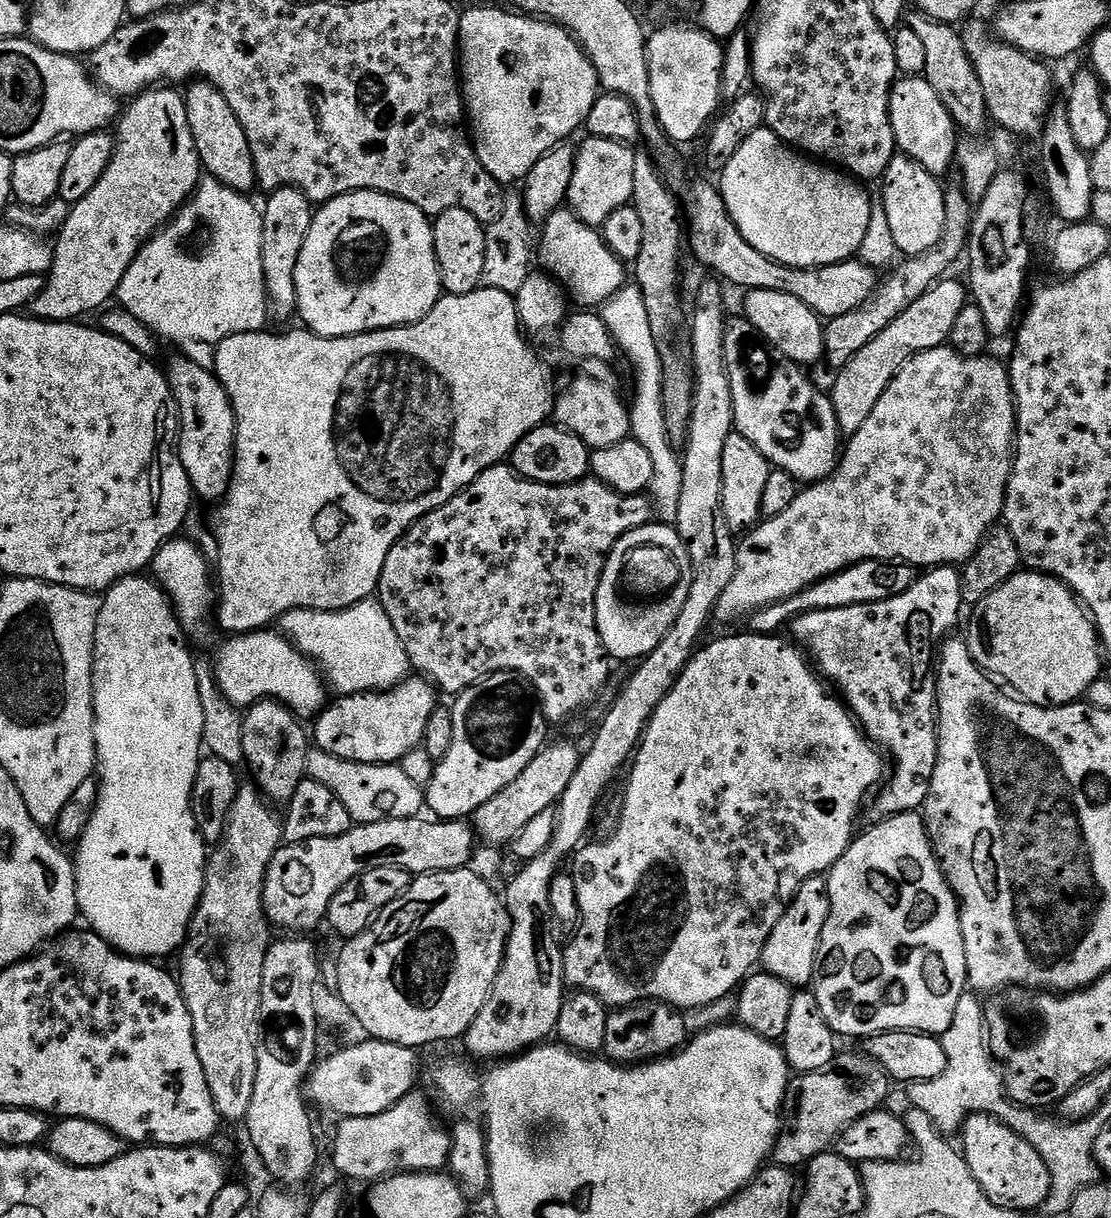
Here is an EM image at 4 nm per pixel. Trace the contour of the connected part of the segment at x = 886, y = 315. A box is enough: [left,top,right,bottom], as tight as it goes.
[823,186,974,370]

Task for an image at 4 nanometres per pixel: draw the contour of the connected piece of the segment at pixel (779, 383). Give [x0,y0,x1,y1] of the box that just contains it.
[724,319,842,485]

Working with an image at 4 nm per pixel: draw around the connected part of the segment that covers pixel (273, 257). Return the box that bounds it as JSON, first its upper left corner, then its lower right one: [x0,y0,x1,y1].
[262,188,314,320]

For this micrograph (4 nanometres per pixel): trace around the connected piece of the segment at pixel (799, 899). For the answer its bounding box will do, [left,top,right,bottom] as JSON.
[760,874,829,986]

